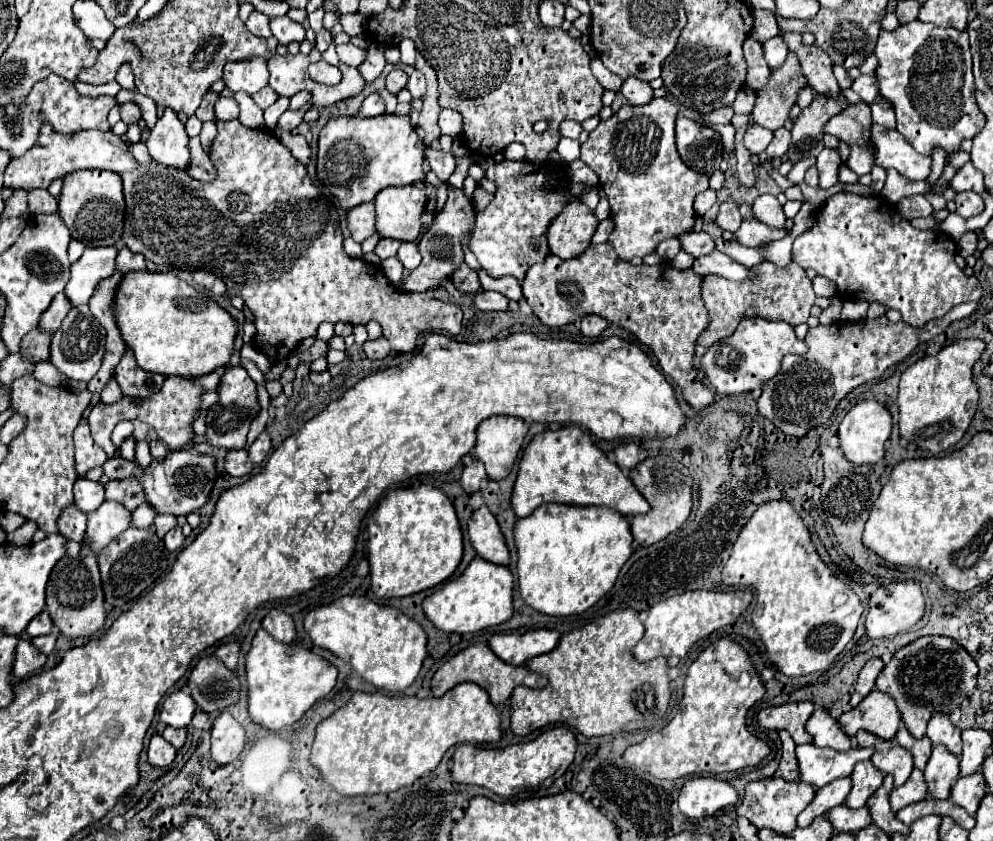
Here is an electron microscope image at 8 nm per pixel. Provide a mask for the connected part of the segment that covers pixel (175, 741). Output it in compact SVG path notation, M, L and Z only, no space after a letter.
M167 726L165 732L163 732L163 738L173 746L173 748L181 748L185 744L185 736L187 736L187 730L185 728L171 728Z

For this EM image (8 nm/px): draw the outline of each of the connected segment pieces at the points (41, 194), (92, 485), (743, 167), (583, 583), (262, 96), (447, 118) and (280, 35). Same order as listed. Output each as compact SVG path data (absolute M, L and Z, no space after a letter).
M35 188L29 192L29 212L31 214L53 214L57 212L57 200L47 192Z
M79 478L73 486L75 504L81 512L93 512L103 502L103 486L99 482L91 482L85 478Z
M749 126L737 130L737 134L735 134L735 144L737 144L737 180L739 180L739 184L741 184L743 188L751 188L751 186L755 184L755 176L753 176L755 166L753 166L751 160L749 160L751 152L747 152L745 146L743 146L743 142L741 142L747 128L749 128Z
M543 504L533 514L517 518L513 526L513 538L517 546L517 576L519 594L531 608L549 616L573 616L589 610L601 596L605 596L617 580L619 570L633 554L633 536L625 516L611 508L599 506L565 506Z
M265 86L265 88L263 88L263 90L259 90L257 94L253 94L253 100L255 100L255 104L257 104L261 110L269 108L277 98L279 98L279 96L277 96L277 92L275 92L273 88L269 88L269 86Z
M441 110L439 128L441 128L441 134L449 134L453 140L461 140L463 138L461 114L453 112L453 110Z
M275 16L269 22L273 36L279 40L279 44L287 46L291 40L301 42L305 38L305 28L297 22L293 22L289 16Z

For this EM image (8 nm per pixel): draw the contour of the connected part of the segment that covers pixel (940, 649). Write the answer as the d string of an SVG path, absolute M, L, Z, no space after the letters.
M921 636L893 654L891 662L877 676L875 686L883 694L893 696L909 734L923 738L927 722L935 712L951 714L971 696L977 688L977 672L975 660L953 638Z

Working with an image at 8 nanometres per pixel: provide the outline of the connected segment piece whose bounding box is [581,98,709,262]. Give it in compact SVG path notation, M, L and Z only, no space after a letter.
M653 98L645 106L621 106L609 120L599 122L599 126L589 134L587 142L581 144L581 160L599 176L599 186L603 188L609 206L613 232L607 244L615 250L617 258L629 262L633 256L647 256L655 252L661 240L689 232L695 226L695 196L709 188L709 178L705 174L687 168L675 146L675 116L679 106L667 98Z

